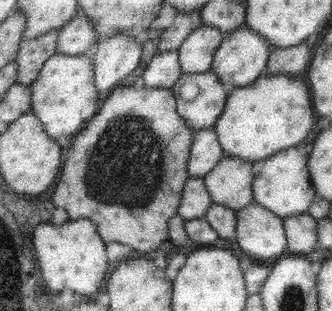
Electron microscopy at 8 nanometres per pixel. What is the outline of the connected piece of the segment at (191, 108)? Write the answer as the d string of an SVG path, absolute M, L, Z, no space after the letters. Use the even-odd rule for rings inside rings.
M210 71L195 74L183 73L171 90L176 96L177 112L194 132L213 127L224 111L229 94L220 78ZM186 82L194 82L198 85L199 93L192 101L185 101L179 97L179 88Z

